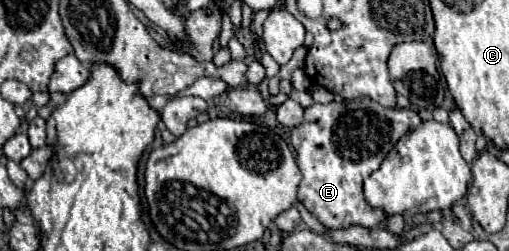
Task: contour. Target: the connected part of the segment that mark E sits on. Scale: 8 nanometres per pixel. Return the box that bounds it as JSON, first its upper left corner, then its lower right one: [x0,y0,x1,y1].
[291,97,421,229]

